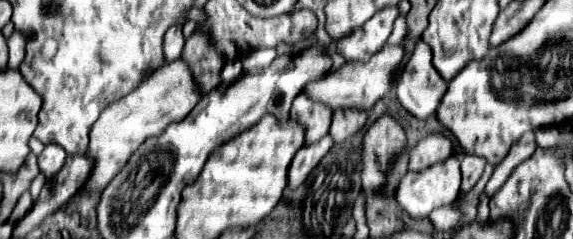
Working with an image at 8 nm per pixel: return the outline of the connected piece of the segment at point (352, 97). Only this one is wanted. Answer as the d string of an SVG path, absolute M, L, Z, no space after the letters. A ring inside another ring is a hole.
M383 46L369 62L345 62L341 68L329 70L319 80L311 80L305 88L305 92L313 102L327 104L333 110L335 108L371 110L373 104L391 90L393 70L401 62L401 56L403 56L401 46ZM351 104L363 104L363 106L351 106Z

